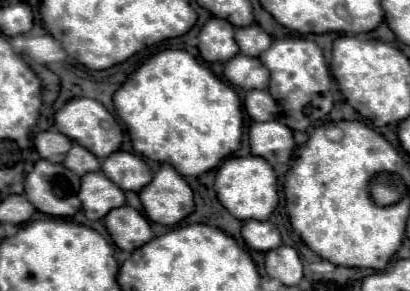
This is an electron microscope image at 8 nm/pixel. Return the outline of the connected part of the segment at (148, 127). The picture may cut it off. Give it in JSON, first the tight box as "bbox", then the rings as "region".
{"bbox":[113,50,243,176],"region":[[[163,50],[149,58],[113,96],[117,116],[123,120],[135,152],[171,164],[181,176],[201,176],[221,164],[229,154],[239,150],[243,112],[239,96],[231,86],[221,82],[209,68],[199,64],[185,50]]]}

